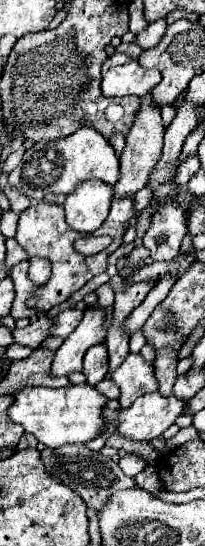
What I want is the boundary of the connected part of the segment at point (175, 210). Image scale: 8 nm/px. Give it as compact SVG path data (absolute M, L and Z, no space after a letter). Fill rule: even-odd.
M169 200L167 204L161 204L159 210L153 214L151 224L143 236L143 246L151 252L153 260L173 260L181 252L181 242L185 234L187 234L187 212L175 200Z

